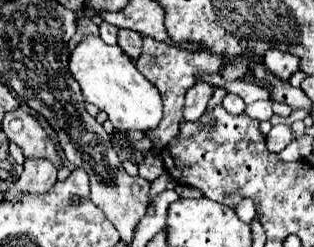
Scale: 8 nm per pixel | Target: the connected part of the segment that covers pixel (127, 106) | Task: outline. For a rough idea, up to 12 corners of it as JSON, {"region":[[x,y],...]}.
{"region":[[93,34],[69,54],[85,100],[115,128],[145,132],[159,92],[119,46]]}

